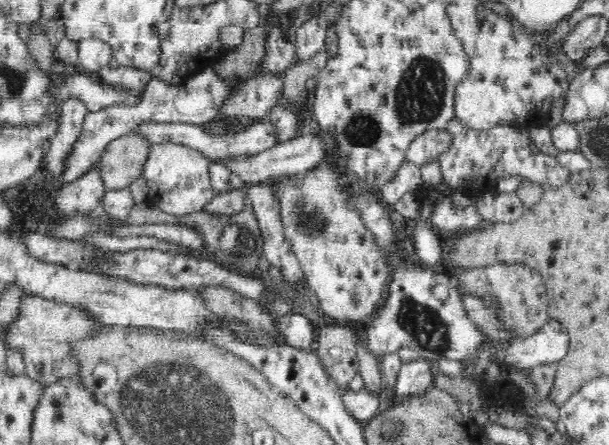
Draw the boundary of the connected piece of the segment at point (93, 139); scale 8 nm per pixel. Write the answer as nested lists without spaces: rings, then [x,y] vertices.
[[[212,67],[205,69],[202,73],[198,74],[196,78],[185,82],[183,87],[168,87],[164,83],[156,83],[153,81],[144,91],[144,100],[136,106],[118,104],[103,106],[95,111],[87,110],[85,114],[84,130],[80,134],[80,141],[76,144],[75,154],[68,162],[67,178],[68,182],[79,177],[82,173],[85,173],[92,165],[95,165],[101,160],[101,157],[107,152],[112,142],[123,138],[128,133],[136,132],[140,130],[142,124],[170,124],[170,122],[185,122],[192,125],[203,125],[206,122],[211,122],[216,119],[217,112],[223,96],[232,87],[226,87],[222,85],[216,77],[214,77],[214,70]]]

